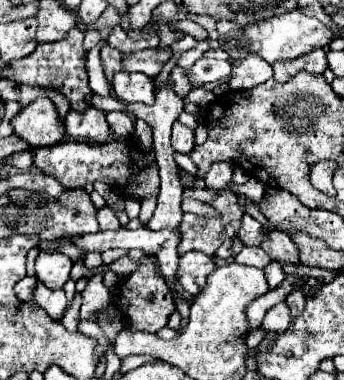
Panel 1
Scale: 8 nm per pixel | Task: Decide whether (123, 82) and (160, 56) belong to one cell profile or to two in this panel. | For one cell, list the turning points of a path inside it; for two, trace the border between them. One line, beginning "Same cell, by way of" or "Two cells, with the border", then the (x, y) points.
Two cells, with the border (121, 70), (127, 72), (140, 72), (144, 75), (147, 75), (148, 77), (153, 78)

